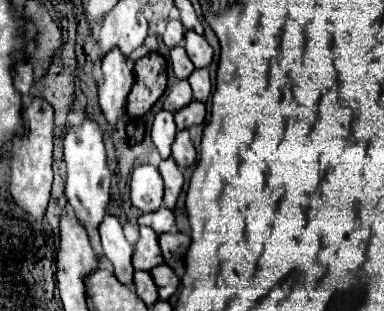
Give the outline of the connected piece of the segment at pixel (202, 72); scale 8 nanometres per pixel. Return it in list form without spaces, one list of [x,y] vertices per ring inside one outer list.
[[[196,69],[190,77],[188,77],[192,91],[194,91],[194,99],[196,101],[206,101],[210,97],[212,85],[210,85],[210,77],[208,77],[208,69]]]

